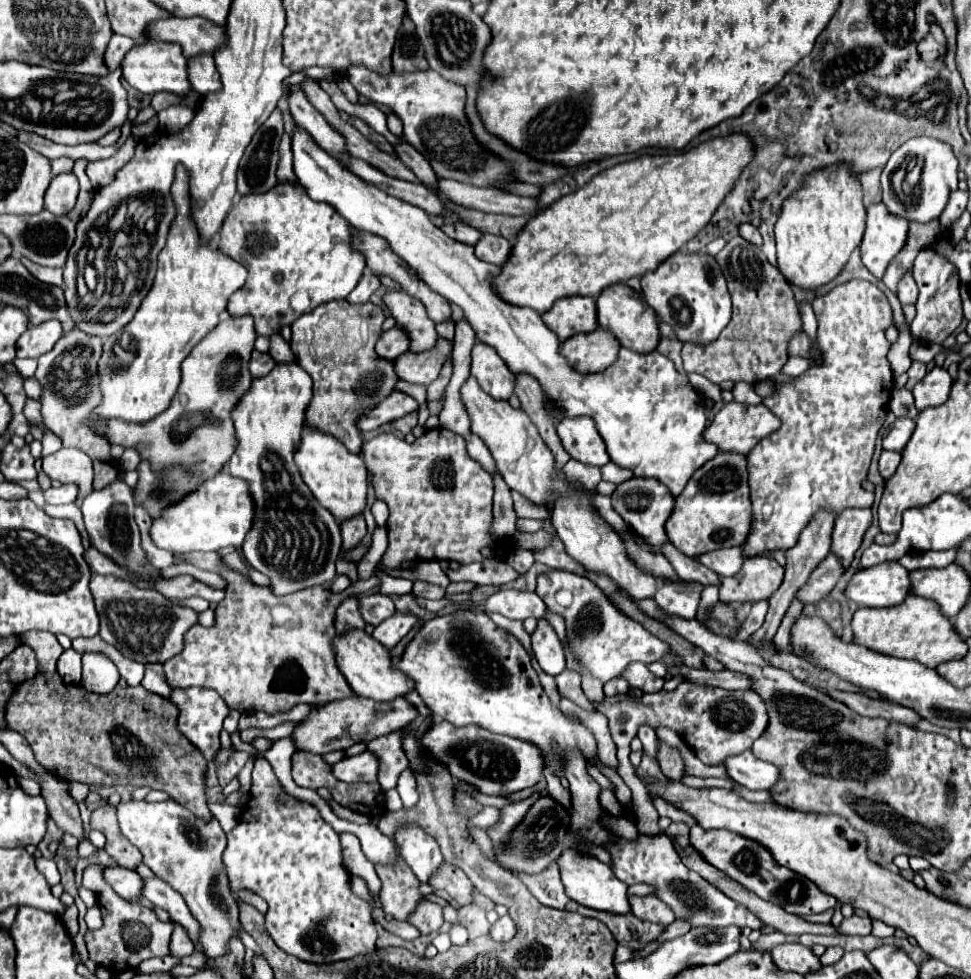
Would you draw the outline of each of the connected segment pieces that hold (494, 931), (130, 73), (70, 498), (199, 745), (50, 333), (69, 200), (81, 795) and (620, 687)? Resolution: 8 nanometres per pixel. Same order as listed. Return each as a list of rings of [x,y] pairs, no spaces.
[[[508,915],[500,917],[490,929],[490,937],[494,941],[510,941],[514,937],[514,933],[516,933],[516,925]]]
[[[148,41],[144,45],[136,45],[128,57],[122,61],[124,79],[142,93],[160,93],[170,91],[176,95],[184,95],[192,89],[188,81],[188,59],[182,55],[182,47],[178,43],[166,43],[166,41]]]
[[[74,483],[70,485],[58,485],[58,487],[50,487],[48,491],[44,491],[44,499],[50,505],[62,505],[62,503],[74,503],[78,495],[78,487]]]
[[[172,687],[170,701],[178,707],[178,731],[204,755],[206,761],[212,761],[216,751],[220,749],[220,731],[222,731],[223,721],[229,714],[230,709],[224,700],[212,689],[178,689]]]
[[[44,321],[36,327],[28,327],[26,333],[16,343],[16,357],[34,357],[44,355],[52,345],[62,337],[60,321]]]
[[[74,173],[56,175],[44,195],[44,207],[54,215],[66,215],[76,205],[78,179]]]
[[[74,781],[74,783],[68,783],[68,789],[70,789],[70,793],[72,793],[72,797],[76,799],[76,801],[84,801],[86,799],[86,795],[88,795],[88,785],[84,785],[82,781]]]
[[[621,676],[610,680],[604,685],[604,693],[608,697],[613,697],[618,694],[625,694],[629,689],[628,682]]]

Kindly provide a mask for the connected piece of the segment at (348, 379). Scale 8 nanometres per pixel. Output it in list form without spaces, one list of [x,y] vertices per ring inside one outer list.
[[[336,299],[300,315],[292,323],[292,353],[314,381],[314,395],[306,409],[306,421],[344,441],[352,453],[360,453],[364,445],[362,433],[356,427],[358,419],[384,401],[400,381],[394,363],[376,355],[384,319],[382,307],[372,301],[352,305],[346,299]]]

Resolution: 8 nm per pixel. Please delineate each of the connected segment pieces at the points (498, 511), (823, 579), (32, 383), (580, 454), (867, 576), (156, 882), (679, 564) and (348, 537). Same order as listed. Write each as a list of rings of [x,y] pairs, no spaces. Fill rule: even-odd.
[[[500,473],[494,475],[494,525],[492,533],[498,537],[508,537],[516,529],[516,511],[510,497],[510,487],[504,483]]]
[[[830,553],[810,575],[808,583],[798,591],[798,599],[804,603],[816,603],[828,595],[828,591],[838,583],[838,579],[846,573],[840,557]]]
[[[24,377],[24,391],[32,399],[40,399],[40,383],[34,377]]]
[[[588,417],[566,419],[564,423],[558,425],[558,435],[572,459],[592,467],[602,467],[610,461],[606,443],[600,437],[592,419]]]
[[[886,561],[876,567],[870,567],[870,569],[860,569],[844,589],[844,595],[848,599],[852,599],[854,603],[864,605],[864,607],[892,607],[892,605],[898,605],[900,599],[904,599],[908,593],[910,593],[908,569],[904,569],[896,561],[894,563]]]
[[[154,877],[154,879],[146,879],[144,881],[144,897],[150,899],[156,907],[162,907],[170,913],[170,919],[178,925],[182,925],[188,933],[188,937],[192,939],[194,945],[198,945],[200,941],[200,925],[196,923],[196,917],[192,917],[184,897],[180,897],[180,893],[176,893],[166,881]]]
[[[666,541],[660,547],[660,553],[664,553],[664,557],[668,557],[670,565],[674,567],[674,571],[678,573],[680,579],[684,579],[684,581],[700,581],[702,585],[712,585],[712,583],[718,585],[720,583],[720,577],[716,573],[712,573],[708,567],[704,567],[698,559],[686,557],[670,541]]]
[[[362,515],[350,517],[344,523],[340,523],[342,529],[342,549],[352,549],[364,535],[366,535],[366,523]]]

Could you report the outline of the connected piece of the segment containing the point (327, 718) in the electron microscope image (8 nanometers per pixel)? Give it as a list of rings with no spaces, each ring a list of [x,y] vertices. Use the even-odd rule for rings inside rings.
[[[352,695],[348,699],[332,701],[312,711],[292,733],[296,741],[296,749],[312,751],[312,753],[330,753],[334,749],[348,749],[354,743],[368,743],[380,735],[392,733],[410,725],[418,717],[418,709],[408,703],[404,697],[396,697],[394,701],[370,701],[360,695]]]

